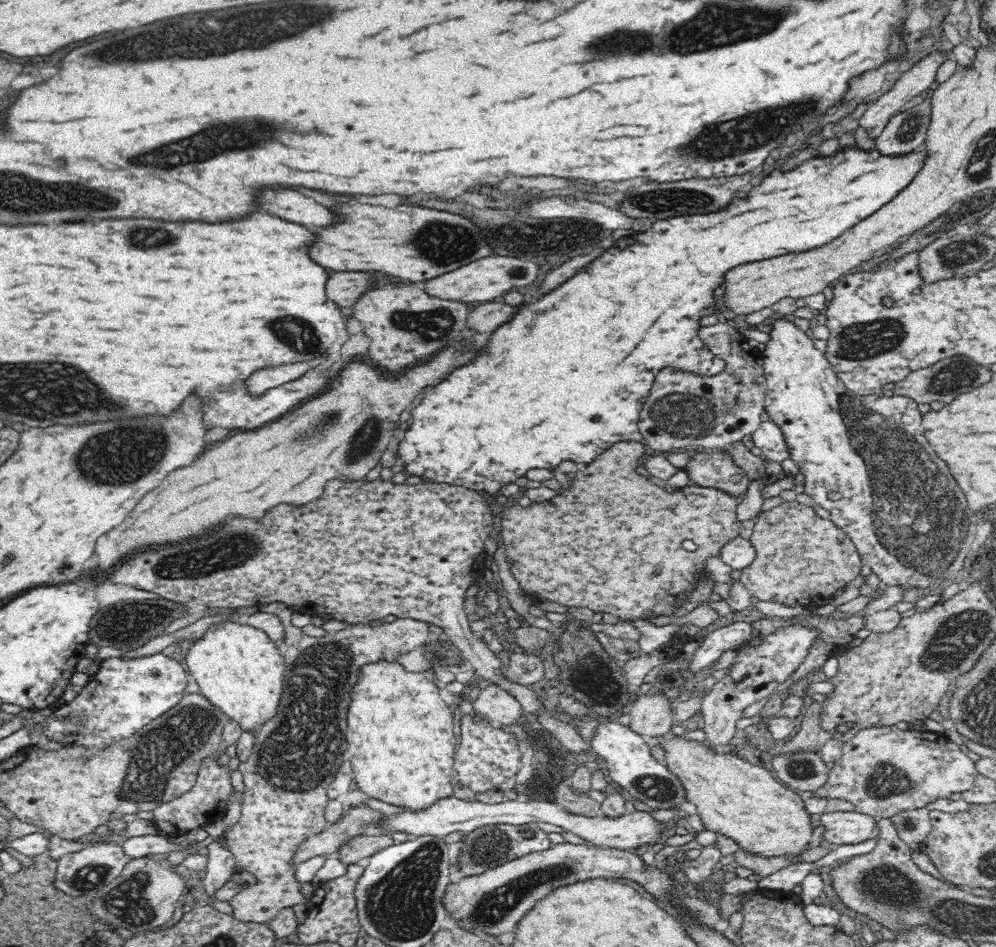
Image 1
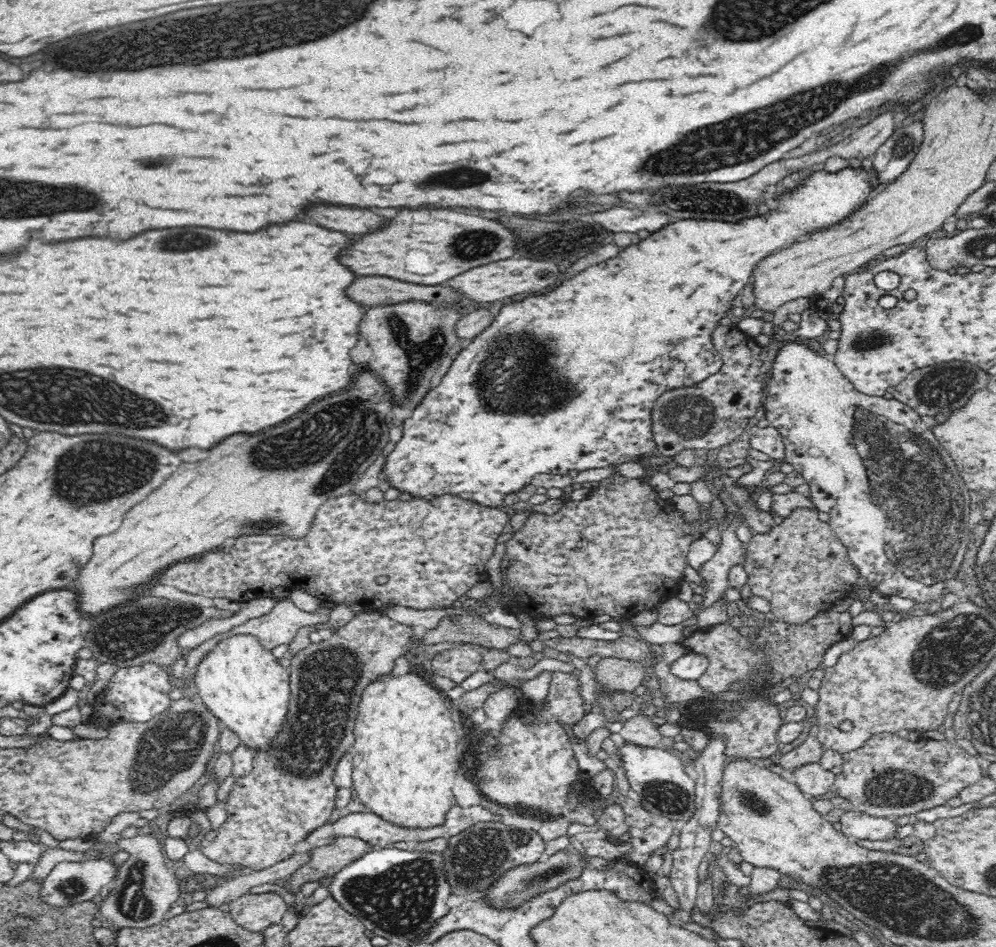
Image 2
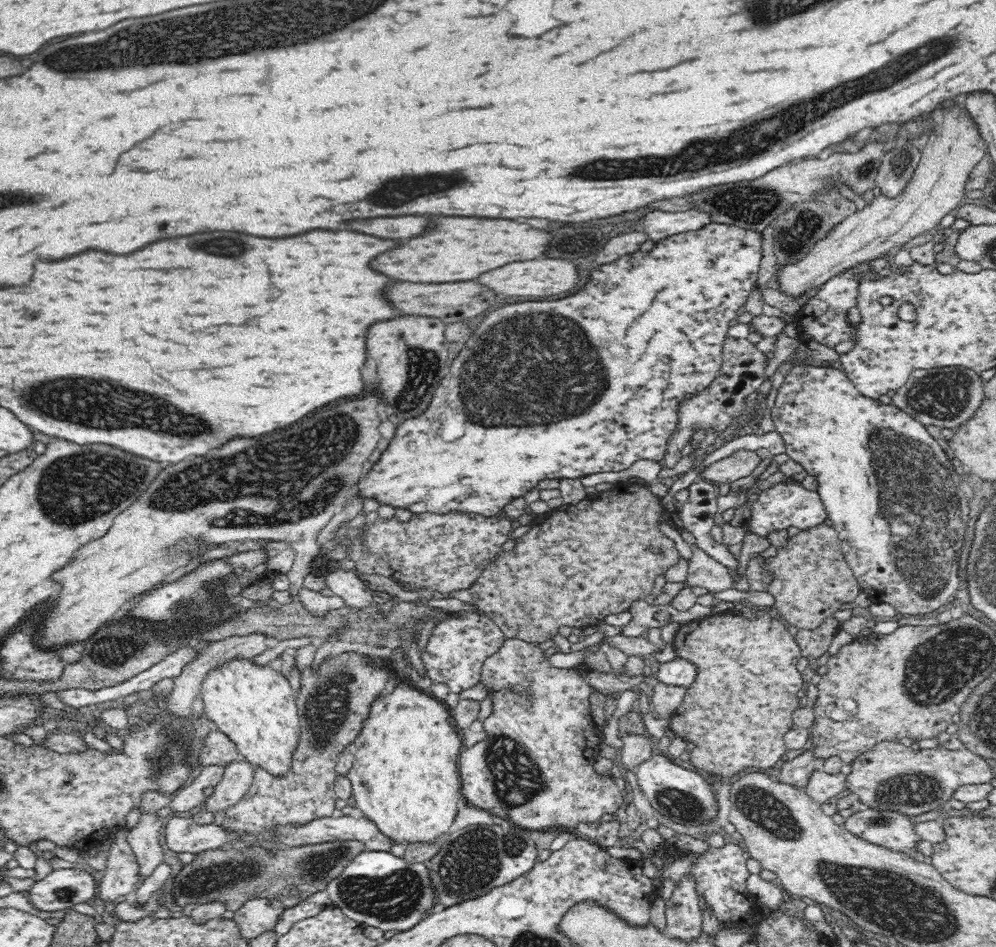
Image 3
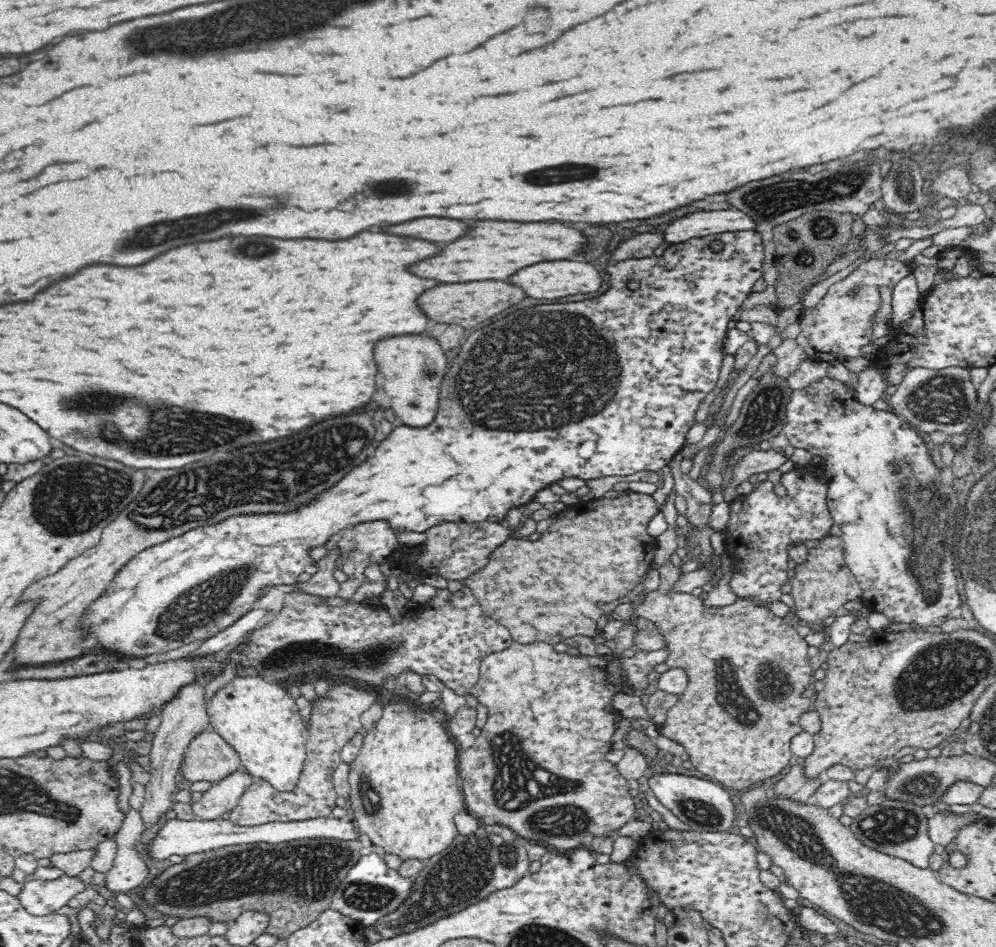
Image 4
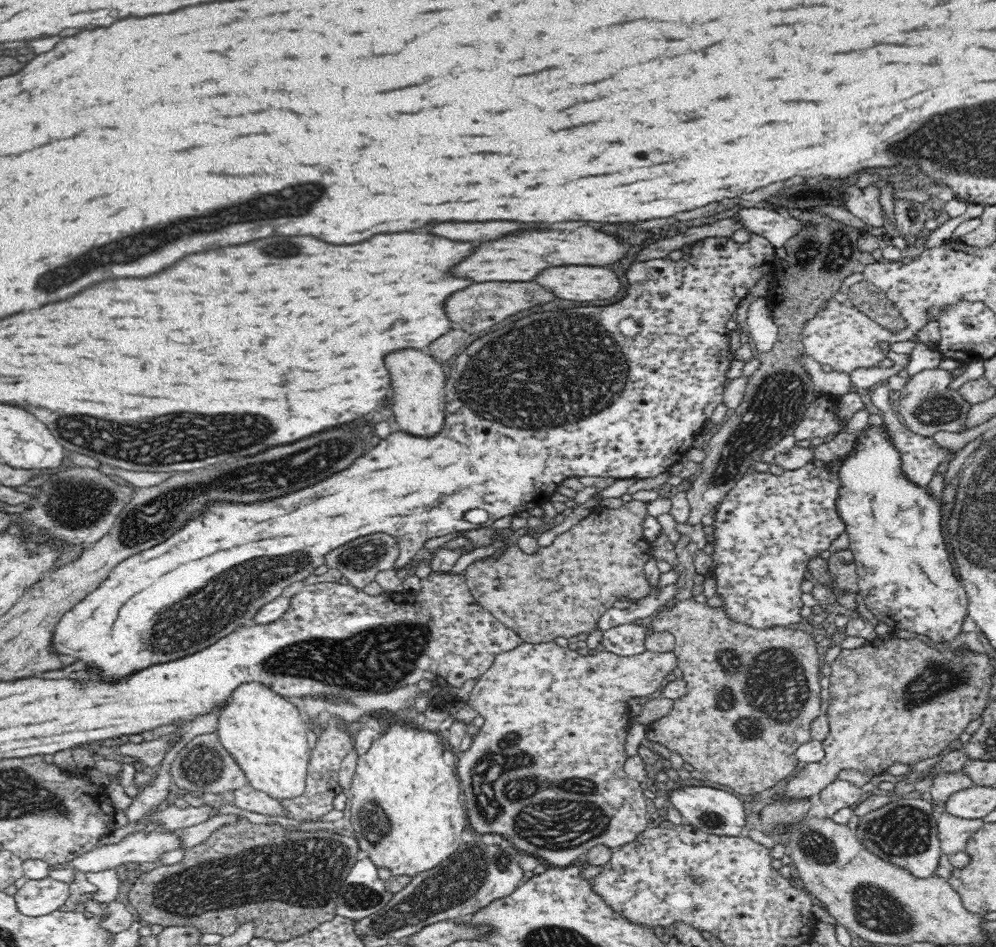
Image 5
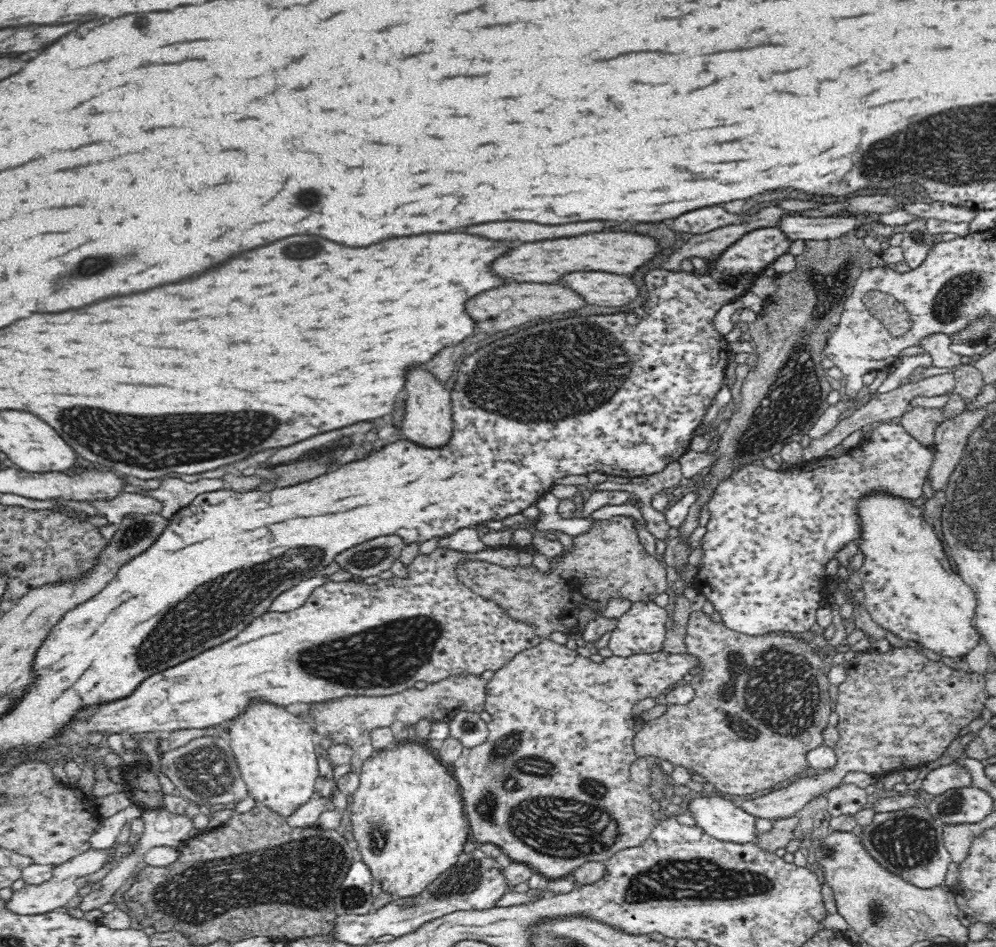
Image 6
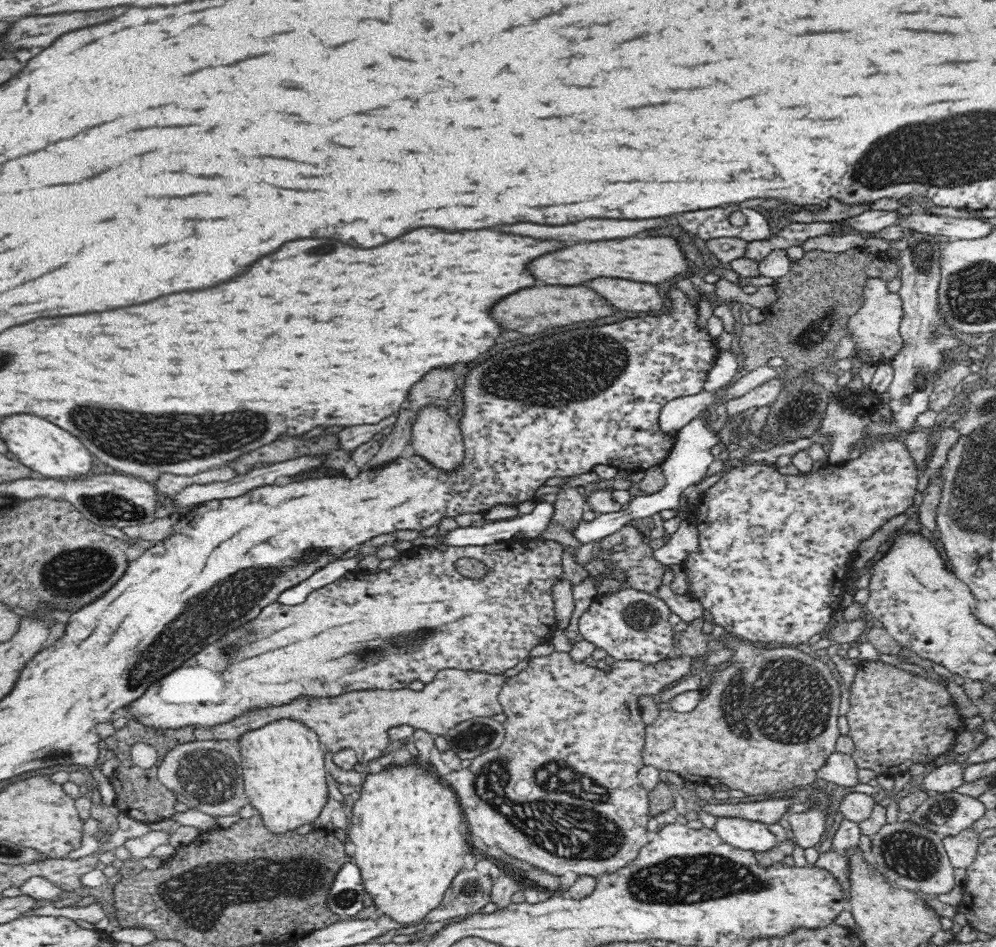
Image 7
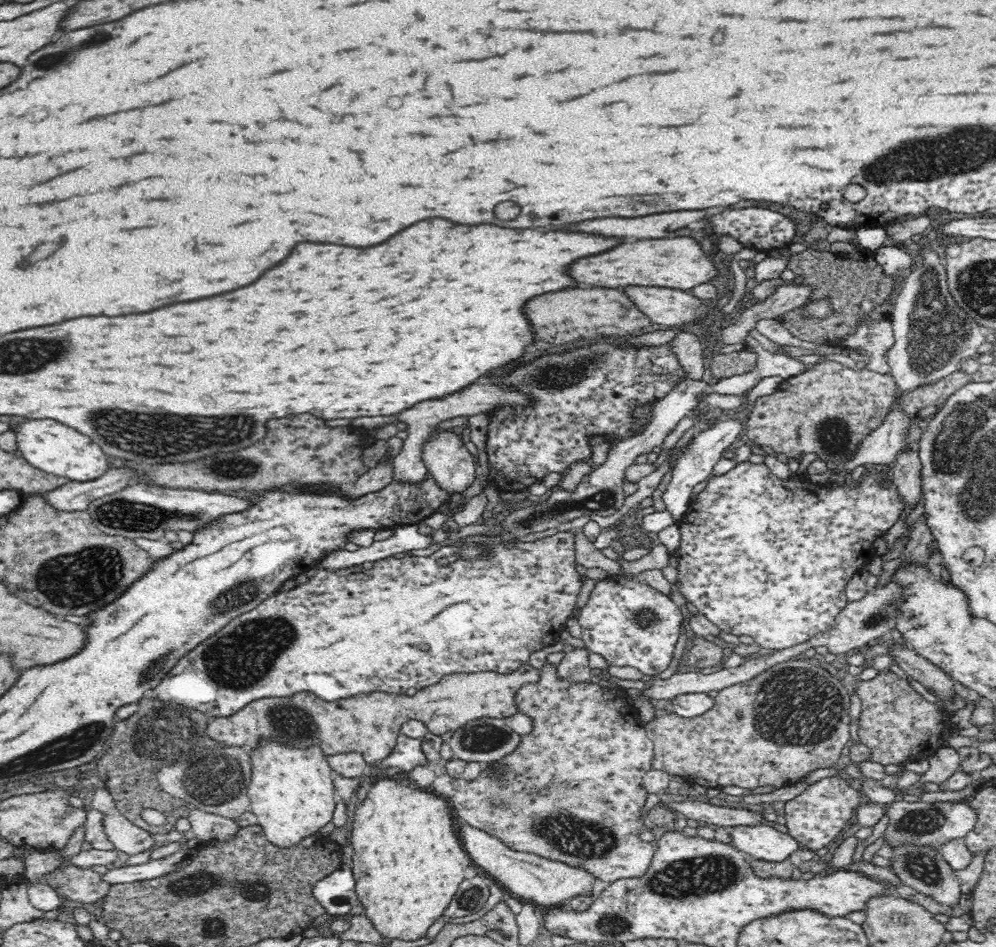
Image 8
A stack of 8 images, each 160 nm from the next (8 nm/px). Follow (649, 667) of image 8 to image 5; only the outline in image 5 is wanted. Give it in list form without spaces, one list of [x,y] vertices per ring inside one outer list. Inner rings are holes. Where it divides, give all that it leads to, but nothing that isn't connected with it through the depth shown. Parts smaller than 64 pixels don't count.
[[[646,621],[641,626],[635,623],[612,626],[603,631],[601,643],[610,653],[632,657],[646,651],[644,640],[650,631]]]

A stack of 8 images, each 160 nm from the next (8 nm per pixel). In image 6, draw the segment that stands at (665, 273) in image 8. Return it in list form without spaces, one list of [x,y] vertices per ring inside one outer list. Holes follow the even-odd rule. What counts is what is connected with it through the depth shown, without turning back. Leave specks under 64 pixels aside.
[[[592,232],[592,234],[580,234],[570,238],[556,238],[556,240],[542,240],[542,242],[526,242],[512,250],[508,250],[504,256],[496,258],[496,262],[490,264],[490,270],[506,280],[516,282],[556,282],[568,272],[576,270],[602,270],[612,274],[634,274],[640,266],[644,266],[648,260],[652,260],[660,252],[658,244],[650,236],[642,234],[628,234],[628,232]]]

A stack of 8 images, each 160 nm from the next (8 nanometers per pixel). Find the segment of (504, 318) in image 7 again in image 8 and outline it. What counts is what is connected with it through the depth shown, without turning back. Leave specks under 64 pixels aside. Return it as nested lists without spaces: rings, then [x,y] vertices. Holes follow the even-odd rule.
[[[570,288],[550,292],[530,298],[524,308],[524,316],[528,318],[532,332],[550,344],[564,344],[580,338],[589,341],[609,337],[627,339],[642,334],[642,330],[650,326],[650,319],[619,288]]]

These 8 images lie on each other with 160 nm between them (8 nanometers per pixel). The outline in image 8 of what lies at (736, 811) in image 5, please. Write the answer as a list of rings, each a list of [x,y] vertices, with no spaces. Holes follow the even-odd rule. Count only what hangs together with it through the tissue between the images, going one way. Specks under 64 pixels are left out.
[[[742,825],[727,828],[730,842],[758,860],[780,862],[798,850],[798,841],[771,825]]]

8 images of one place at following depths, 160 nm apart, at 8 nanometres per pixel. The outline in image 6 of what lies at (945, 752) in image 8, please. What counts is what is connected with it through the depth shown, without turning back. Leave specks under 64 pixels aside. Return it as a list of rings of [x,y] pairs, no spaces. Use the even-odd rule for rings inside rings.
[[[958,759],[930,771],[923,780],[923,788],[927,794],[938,797],[948,790],[972,787],[970,771],[959,764]]]

